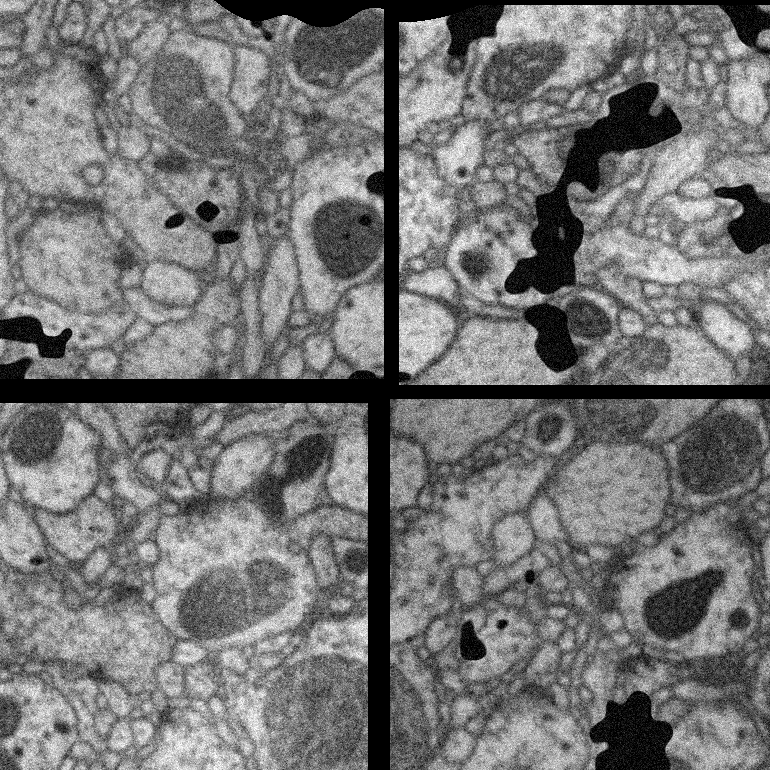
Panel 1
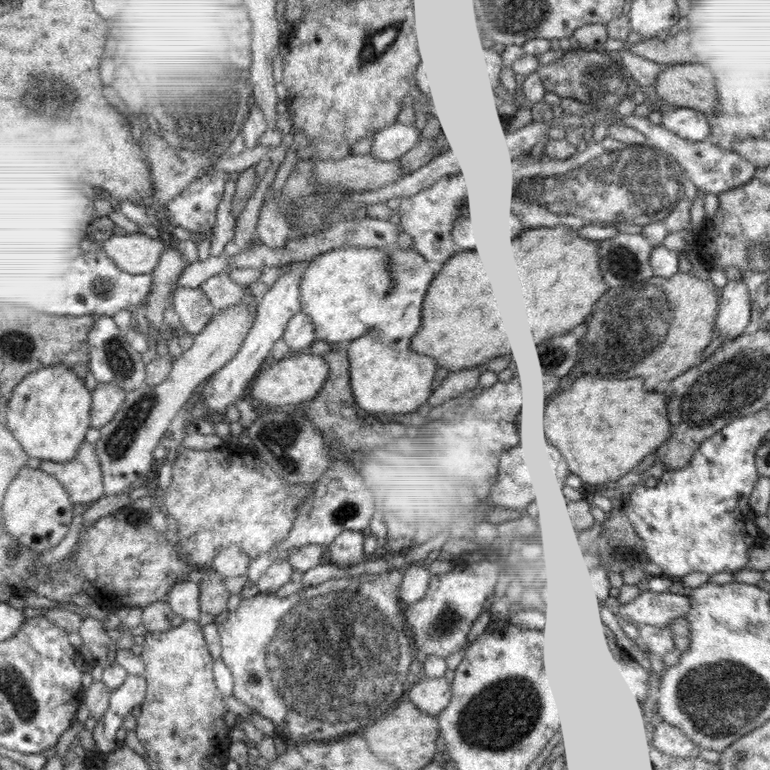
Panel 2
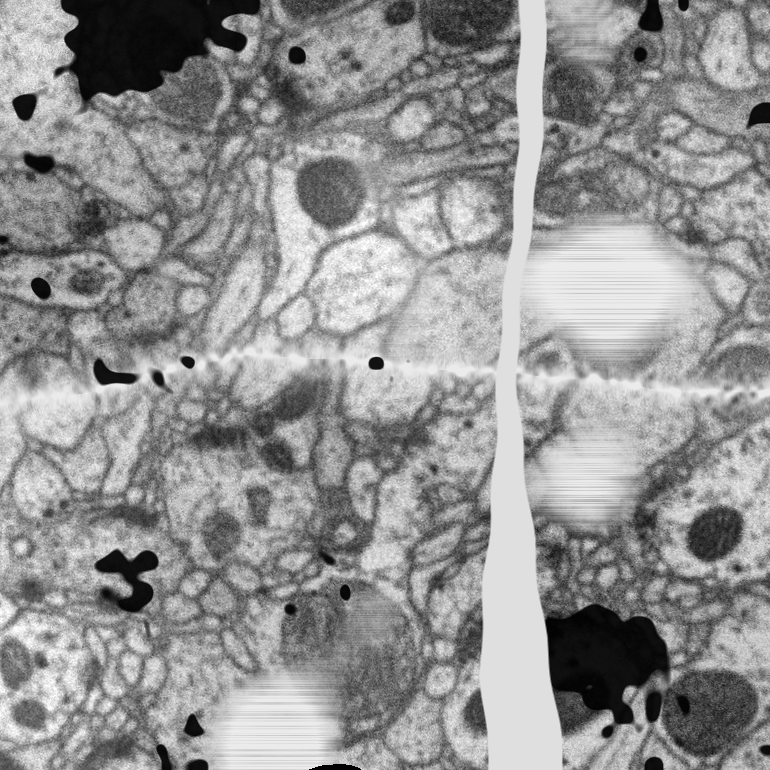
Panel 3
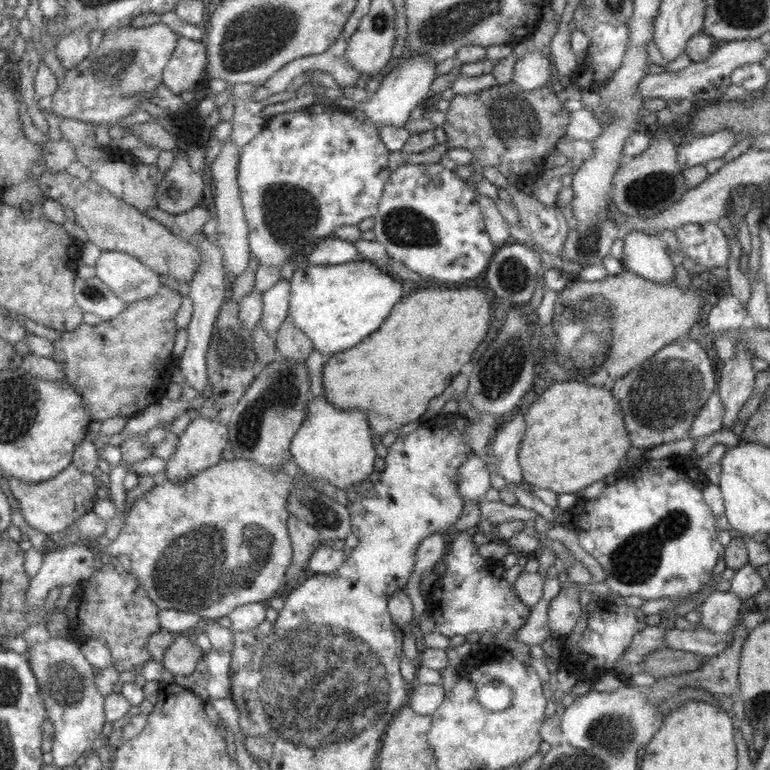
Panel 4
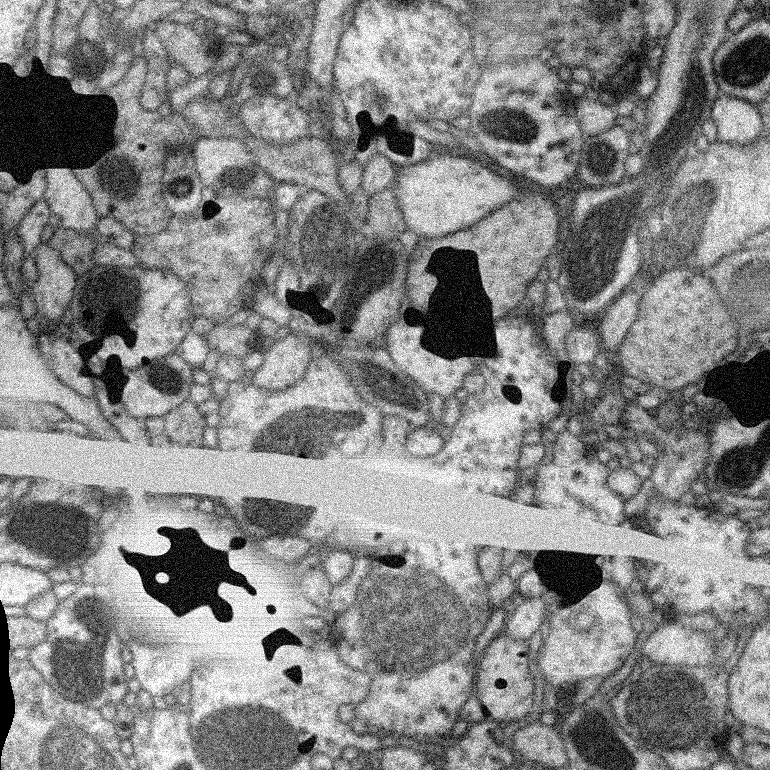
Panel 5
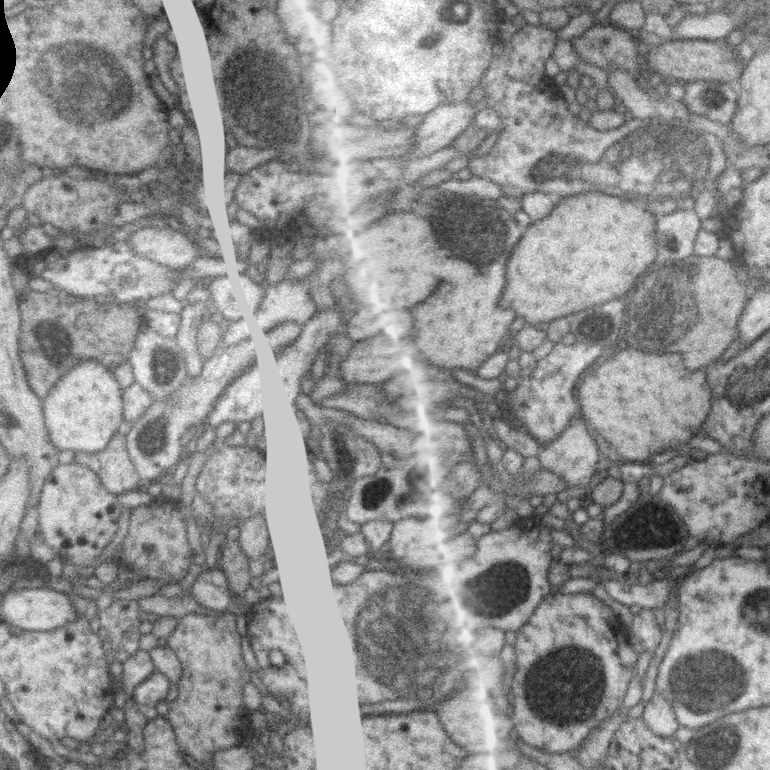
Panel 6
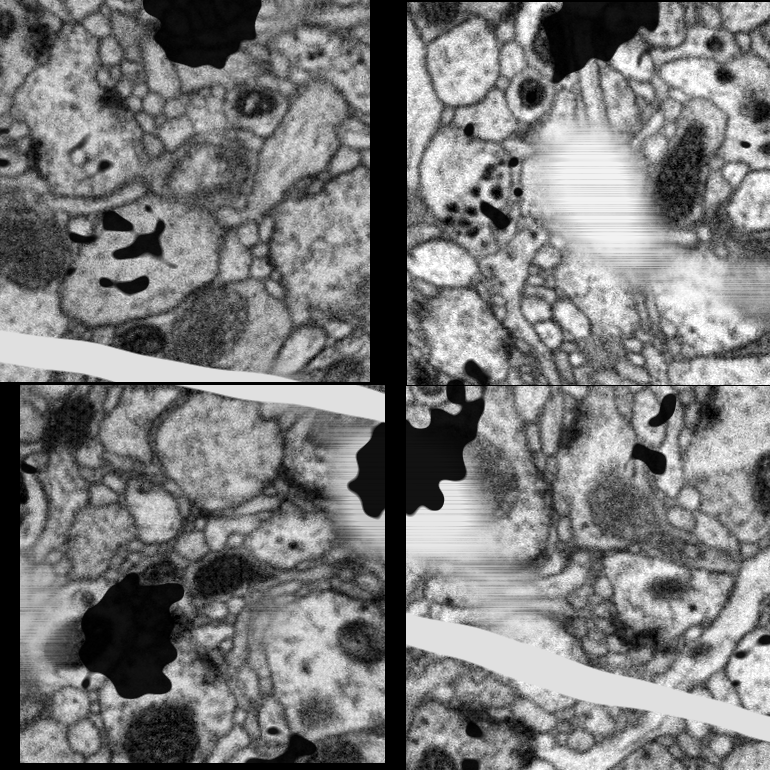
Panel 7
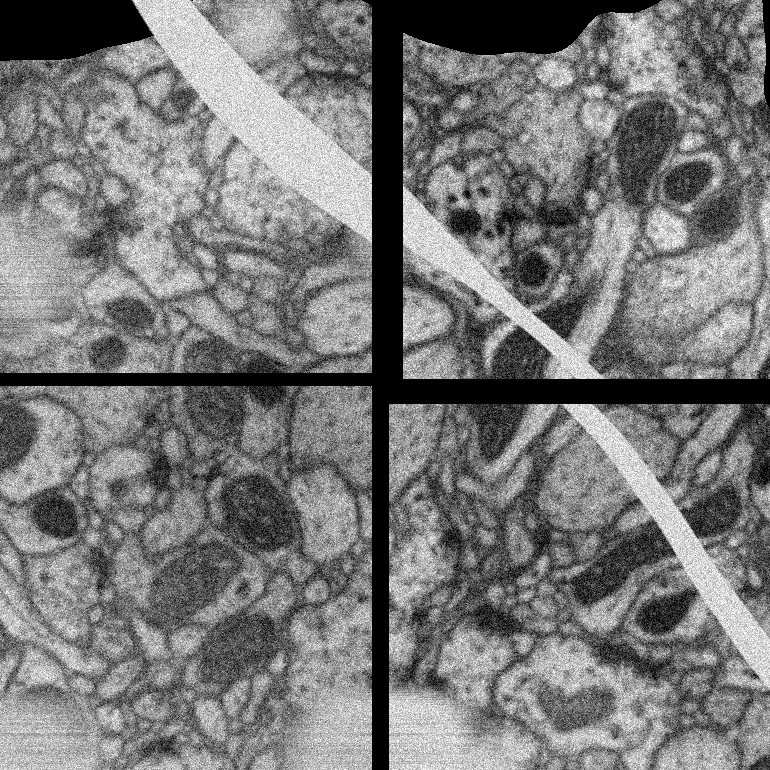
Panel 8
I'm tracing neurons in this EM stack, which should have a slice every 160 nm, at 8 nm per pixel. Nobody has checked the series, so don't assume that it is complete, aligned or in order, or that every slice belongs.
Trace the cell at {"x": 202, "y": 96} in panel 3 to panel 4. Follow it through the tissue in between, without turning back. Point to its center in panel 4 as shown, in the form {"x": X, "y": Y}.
{"x": 111, "y": 82}

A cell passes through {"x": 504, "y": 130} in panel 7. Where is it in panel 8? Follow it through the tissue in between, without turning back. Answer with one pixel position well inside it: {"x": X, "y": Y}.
{"x": 55, "y": 520}

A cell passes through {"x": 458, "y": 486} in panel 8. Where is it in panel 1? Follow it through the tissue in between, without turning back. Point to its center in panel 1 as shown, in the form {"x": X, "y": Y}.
{"x": 513, "y": 536}

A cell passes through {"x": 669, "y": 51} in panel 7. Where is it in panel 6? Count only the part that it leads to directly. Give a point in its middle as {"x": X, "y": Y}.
{"x": 365, "y": 402}

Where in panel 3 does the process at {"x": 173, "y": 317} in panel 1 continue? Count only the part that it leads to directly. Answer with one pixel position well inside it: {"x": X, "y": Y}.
{"x": 172, "y": 267}

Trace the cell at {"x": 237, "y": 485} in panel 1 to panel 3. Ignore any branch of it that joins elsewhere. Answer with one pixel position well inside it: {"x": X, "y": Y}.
{"x": 262, "y": 379}

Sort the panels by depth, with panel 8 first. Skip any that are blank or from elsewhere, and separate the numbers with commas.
8, 5, 4, 1, 3, 2, 6, 7

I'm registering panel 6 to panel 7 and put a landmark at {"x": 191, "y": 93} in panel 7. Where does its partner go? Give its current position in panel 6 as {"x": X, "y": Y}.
{"x": 642, "y": 86}

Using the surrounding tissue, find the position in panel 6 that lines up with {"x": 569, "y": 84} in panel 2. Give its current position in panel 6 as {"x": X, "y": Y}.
{"x": 598, "y": 59}

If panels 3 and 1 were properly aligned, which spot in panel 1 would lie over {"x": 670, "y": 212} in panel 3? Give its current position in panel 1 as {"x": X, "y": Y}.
{"x": 680, "y": 278}

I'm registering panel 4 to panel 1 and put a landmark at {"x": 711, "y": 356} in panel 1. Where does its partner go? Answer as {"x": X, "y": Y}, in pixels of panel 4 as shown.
{"x": 647, "y": 310}

